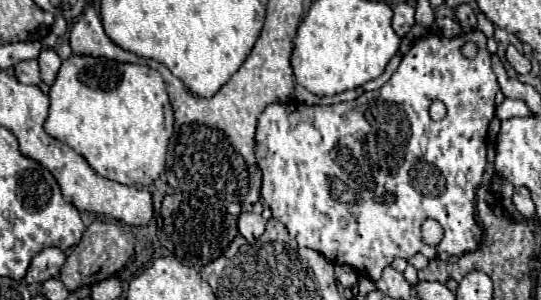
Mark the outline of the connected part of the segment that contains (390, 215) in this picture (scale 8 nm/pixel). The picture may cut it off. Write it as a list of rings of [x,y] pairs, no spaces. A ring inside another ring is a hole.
[[[479,29],[455,39],[429,33],[417,39],[409,53],[403,55],[393,77],[369,95],[363,93],[351,103],[317,107],[275,103],[261,113],[255,135],[255,157],[263,171],[261,197],[273,211],[273,217],[295,237],[299,247],[319,251],[333,263],[351,265],[373,281],[381,277],[383,269],[395,257],[409,259],[415,253],[423,253],[427,259],[435,259],[443,251],[463,255],[479,247],[484,233],[475,219],[475,193],[487,163],[485,137],[489,121],[495,117],[493,97],[499,91],[485,41],[487,37]],[[467,41],[477,45],[475,59],[461,53]],[[433,99],[441,99],[447,107],[447,117],[441,121],[429,117]],[[425,219],[439,221],[445,231],[437,247],[427,247],[421,241],[421,225]]]

